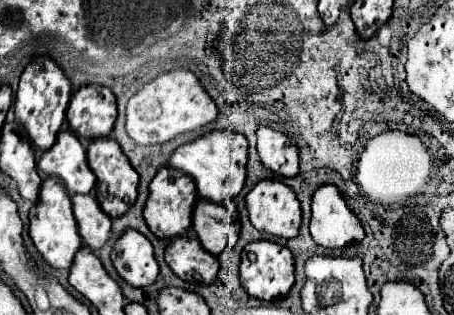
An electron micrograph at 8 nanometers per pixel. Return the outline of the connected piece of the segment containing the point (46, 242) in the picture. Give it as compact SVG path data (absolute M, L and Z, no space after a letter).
M46 178L40 188L38 202L30 210L30 238L42 258L56 270L68 270L74 262L76 252L82 248L82 238L76 230L76 220L72 214L72 202L62 184L56 178Z

